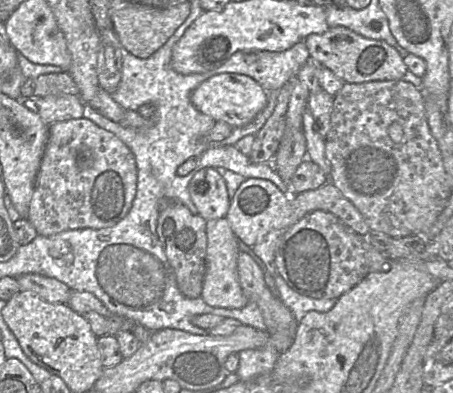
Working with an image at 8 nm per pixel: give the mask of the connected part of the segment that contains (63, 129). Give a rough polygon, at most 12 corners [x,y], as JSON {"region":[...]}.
{"region":[[84,117],[49,125],[27,220],[112,227],[135,157]]}

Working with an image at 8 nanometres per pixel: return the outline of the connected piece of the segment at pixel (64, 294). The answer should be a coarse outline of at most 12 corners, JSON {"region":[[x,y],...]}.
{"region":[[29,273],[22,291],[49,303],[68,304],[72,290],[55,278]]}

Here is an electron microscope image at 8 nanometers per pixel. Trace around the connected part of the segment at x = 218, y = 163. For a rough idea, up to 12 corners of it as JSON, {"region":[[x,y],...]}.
{"region":[[233,145],[209,146],[190,173],[223,168],[290,190],[271,163],[254,164]]}

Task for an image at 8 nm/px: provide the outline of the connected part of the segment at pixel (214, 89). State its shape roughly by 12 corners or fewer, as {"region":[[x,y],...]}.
{"region":[[216,74],[191,94],[201,113],[232,128],[254,120],[267,92],[240,74]]}

